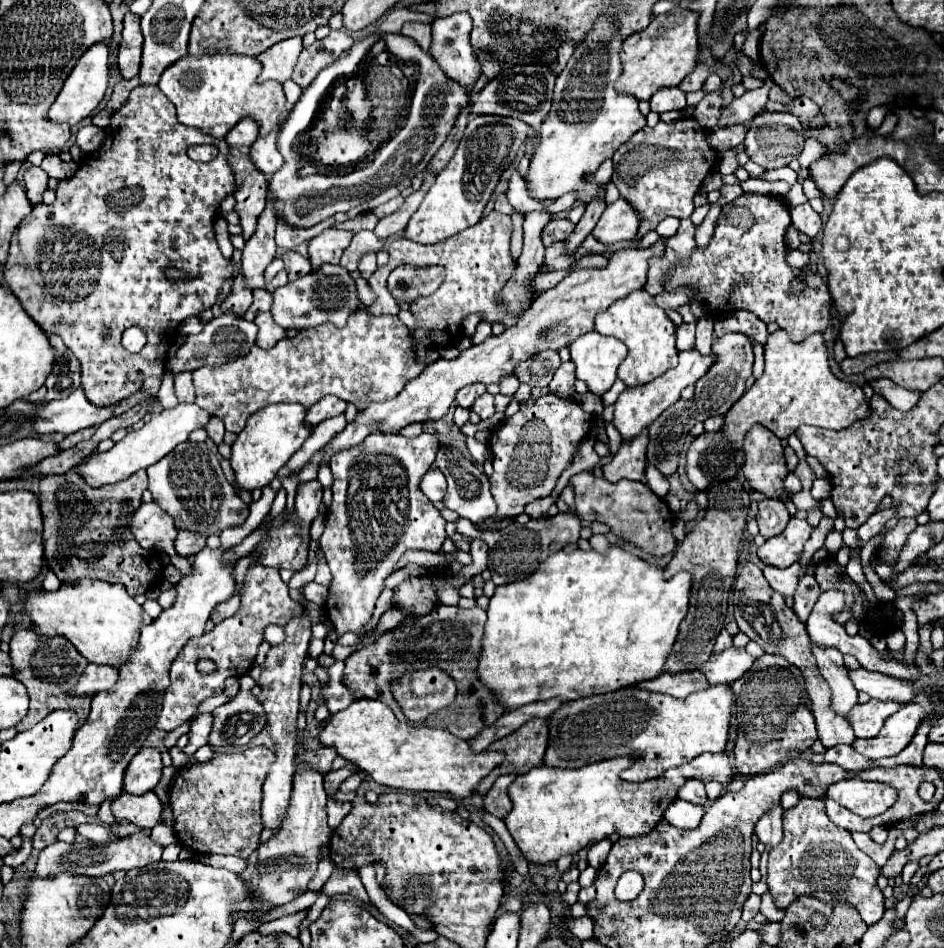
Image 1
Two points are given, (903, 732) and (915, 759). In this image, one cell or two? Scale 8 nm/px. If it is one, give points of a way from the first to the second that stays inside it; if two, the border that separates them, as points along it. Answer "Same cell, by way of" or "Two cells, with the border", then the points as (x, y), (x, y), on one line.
Two cells, with the border (874, 761), (900, 754), (911, 743), (913, 736), (917, 733), (917, 730), (919, 729), (919, 726), (923, 722), (931, 720)

